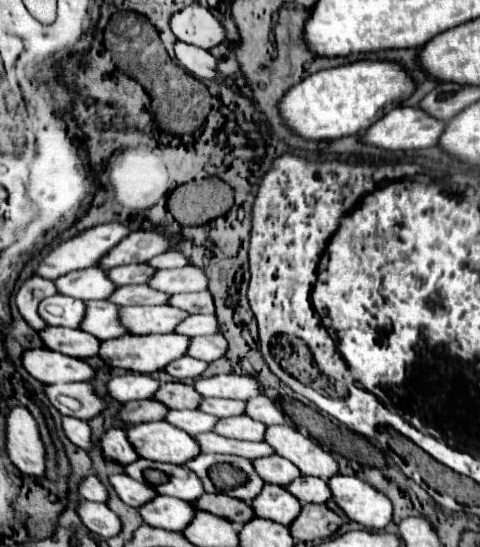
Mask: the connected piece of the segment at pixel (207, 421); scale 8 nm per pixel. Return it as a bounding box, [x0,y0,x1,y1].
[165,409,219,435]

